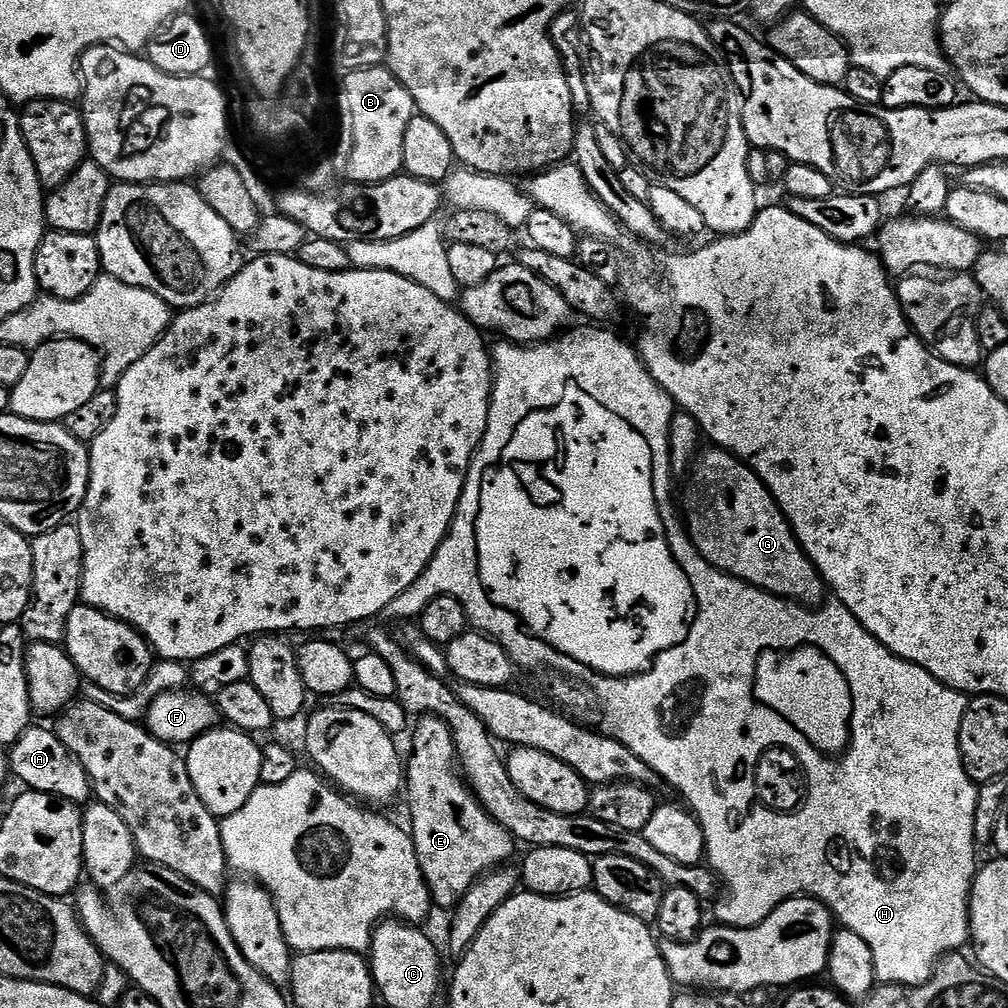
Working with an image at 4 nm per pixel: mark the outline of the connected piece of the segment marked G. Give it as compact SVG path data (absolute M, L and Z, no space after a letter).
M715 446L709 452L701 451L691 473L693 484L688 488L688 504L692 507L692 517L686 520L686 531L692 545L700 551L700 556L710 562L719 572L745 580L763 592L773 592L785 600L795 600L805 606L819 606L826 600L826 585L820 572L813 566L812 559L792 532L792 526L784 517L770 490L756 477L748 465L743 464L730 452Z

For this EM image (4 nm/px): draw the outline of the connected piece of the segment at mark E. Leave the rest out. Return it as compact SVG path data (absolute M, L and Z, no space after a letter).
M421 716L411 729L412 753L406 756L406 796L408 792L408 816L412 819L410 835L418 854L418 866L424 875L428 893L437 909L452 910L474 886L476 880L509 863L518 849L517 841L495 818L480 805L469 788L467 780L458 771L456 743L450 726L438 716Z

